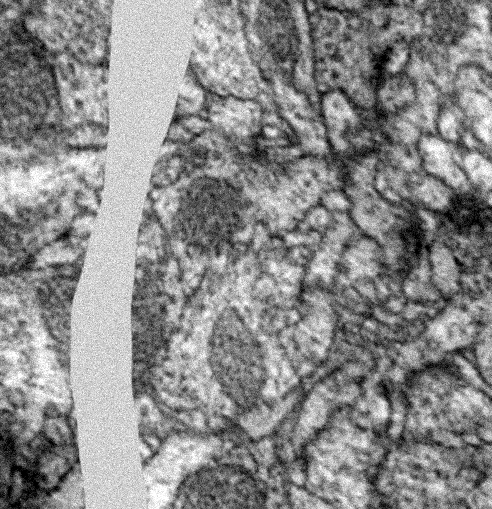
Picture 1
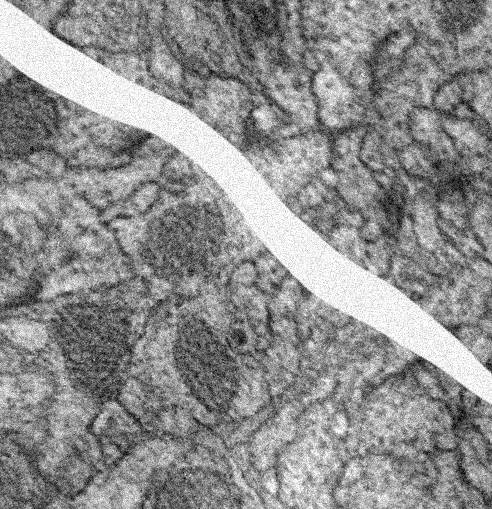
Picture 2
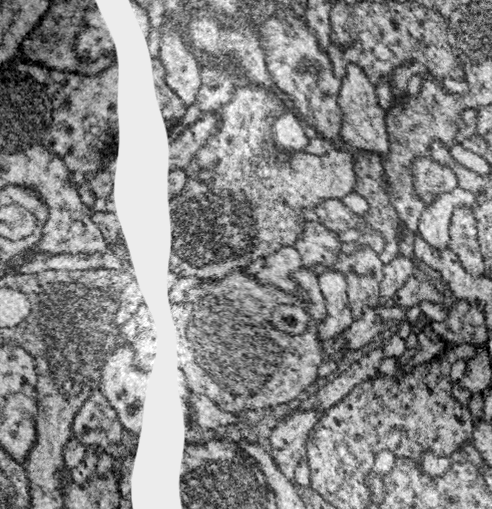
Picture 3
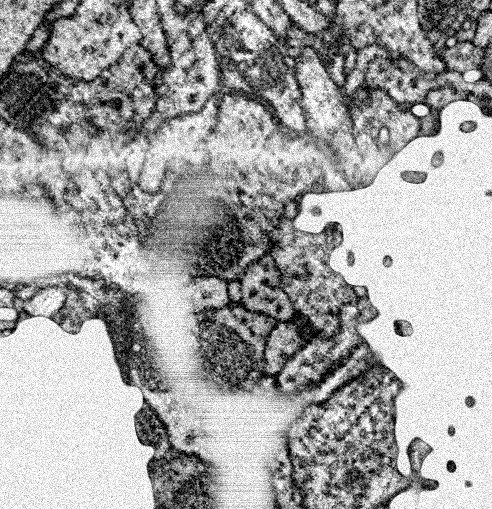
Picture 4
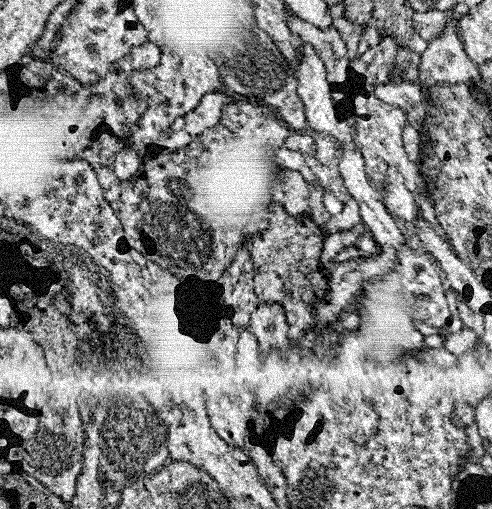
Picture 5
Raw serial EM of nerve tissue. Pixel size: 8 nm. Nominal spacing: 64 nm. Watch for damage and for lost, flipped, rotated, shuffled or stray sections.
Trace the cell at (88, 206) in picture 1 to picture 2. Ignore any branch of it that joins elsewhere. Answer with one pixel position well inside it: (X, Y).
(80, 225)

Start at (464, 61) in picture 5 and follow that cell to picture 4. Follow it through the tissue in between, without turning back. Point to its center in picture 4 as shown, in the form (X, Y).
(439, 100)

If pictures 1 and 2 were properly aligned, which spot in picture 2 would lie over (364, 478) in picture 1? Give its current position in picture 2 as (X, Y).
(326, 489)

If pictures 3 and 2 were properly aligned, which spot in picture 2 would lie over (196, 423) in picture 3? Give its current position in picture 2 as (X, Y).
(178, 434)

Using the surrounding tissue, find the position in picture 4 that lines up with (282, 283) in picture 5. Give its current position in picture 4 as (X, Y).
(319, 293)

